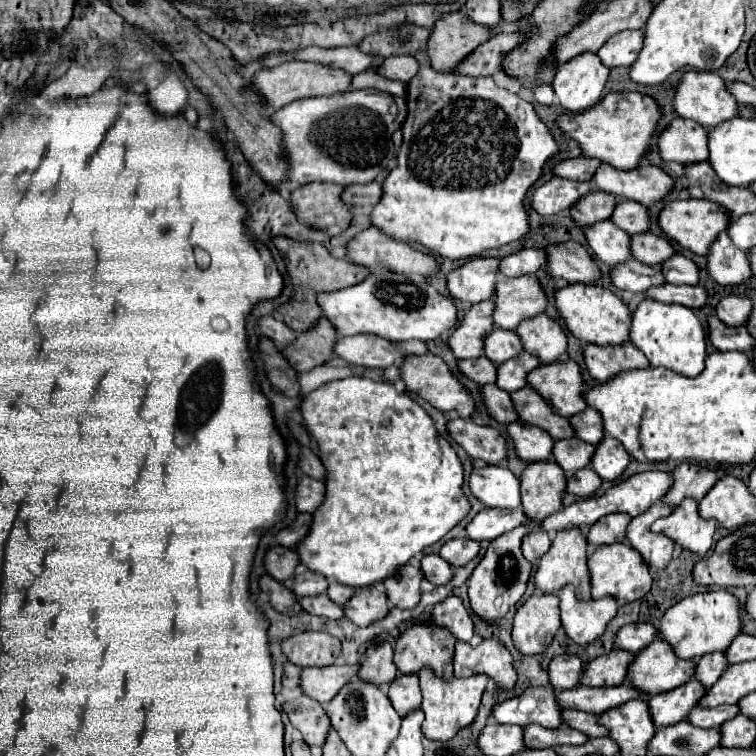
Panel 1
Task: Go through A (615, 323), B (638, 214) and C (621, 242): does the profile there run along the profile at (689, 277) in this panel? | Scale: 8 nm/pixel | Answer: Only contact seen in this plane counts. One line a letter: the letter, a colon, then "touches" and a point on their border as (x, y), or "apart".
A: apart
B: apart
C: apart

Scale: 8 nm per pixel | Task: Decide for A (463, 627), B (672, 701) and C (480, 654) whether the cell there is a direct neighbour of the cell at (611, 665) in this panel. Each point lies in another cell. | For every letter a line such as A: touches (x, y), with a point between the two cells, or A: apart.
A: apart
B: apart
C: apart

